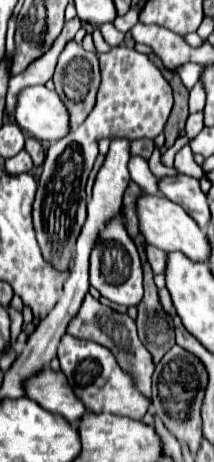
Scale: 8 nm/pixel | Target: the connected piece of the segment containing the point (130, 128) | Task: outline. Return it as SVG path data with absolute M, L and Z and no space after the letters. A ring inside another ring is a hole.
M121 44L117 48L111 48L107 54L99 54L99 66L101 66L101 86L97 90L95 108L91 110L87 120L77 130L73 130L71 134L53 142L47 148L47 158L45 158L43 168L41 168L37 196L33 202L33 224L35 224L35 232L37 232L37 242L41 246L43 256L53 266L59 266L59 270L69 268L71 258L73 258L73 250L75 250L75 238L79 236L79 230L83 226L83 218L87 216L85 182L87 182L87 176L93 168L97 154L99 154L97 142L101 138L111 138L111 134L119 134L119 138L131 138L131 140L137 140L137 138L151 138L153 140L155 136L159 136L163 132L163 126L165 126L169 112L171 112L171 106L173 106L173 94L171 94L169 82L163 78L159 68L145 54L139 54L133 48L127 48Z

